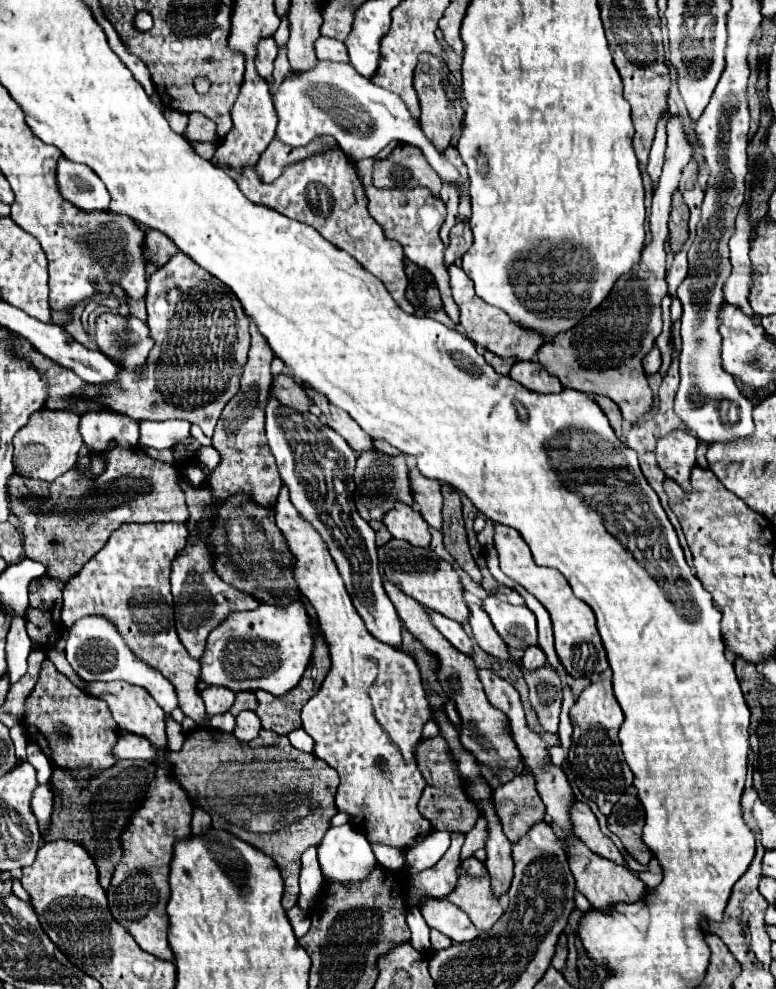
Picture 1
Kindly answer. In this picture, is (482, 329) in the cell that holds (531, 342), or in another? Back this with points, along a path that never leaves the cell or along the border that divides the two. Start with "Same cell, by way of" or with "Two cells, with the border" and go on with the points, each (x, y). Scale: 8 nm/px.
Same cell, by way of (507, 327)

